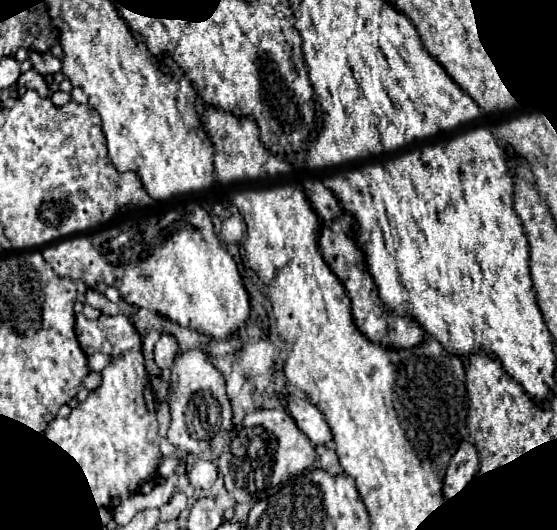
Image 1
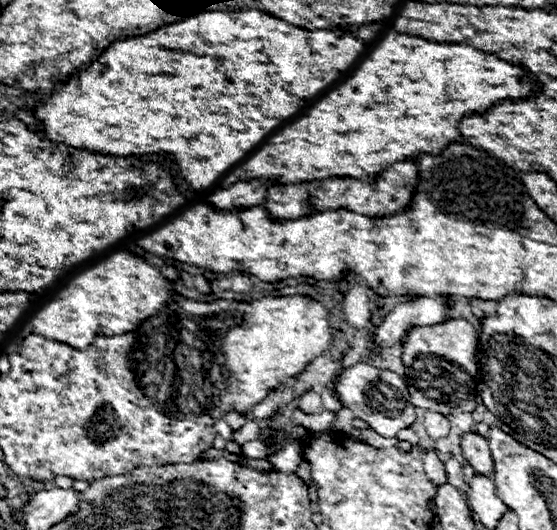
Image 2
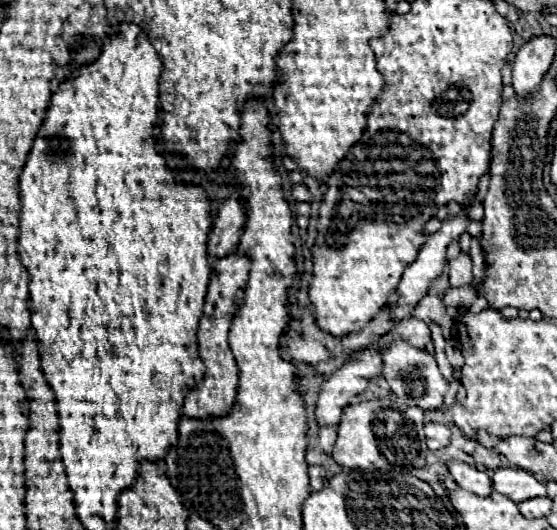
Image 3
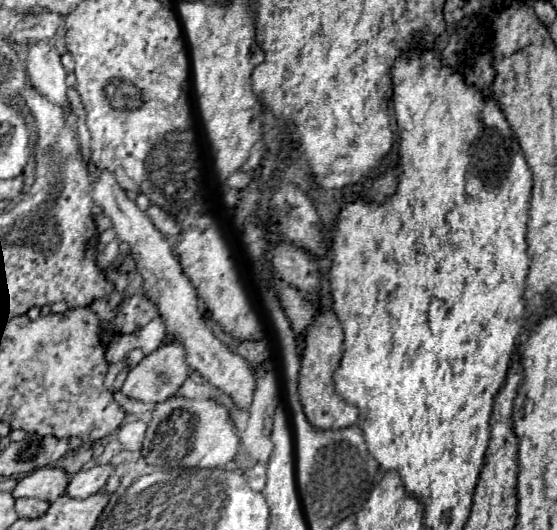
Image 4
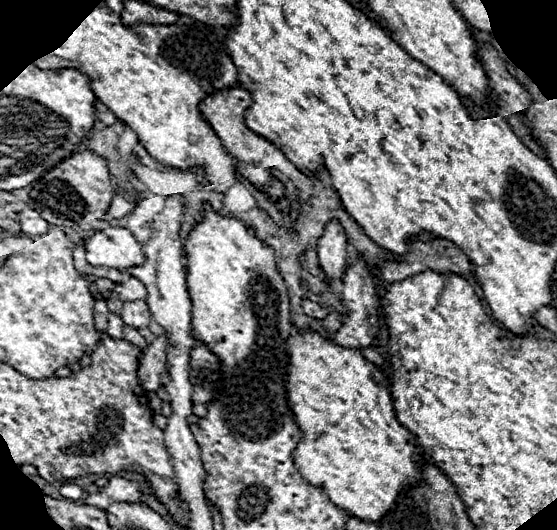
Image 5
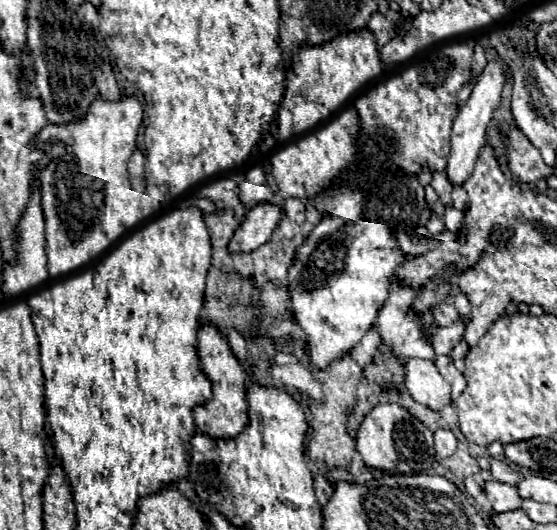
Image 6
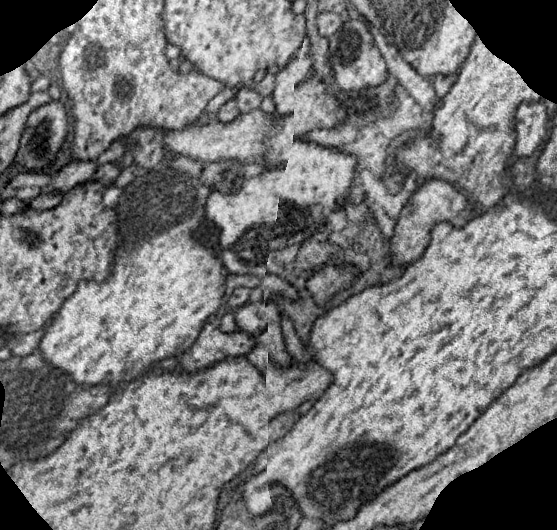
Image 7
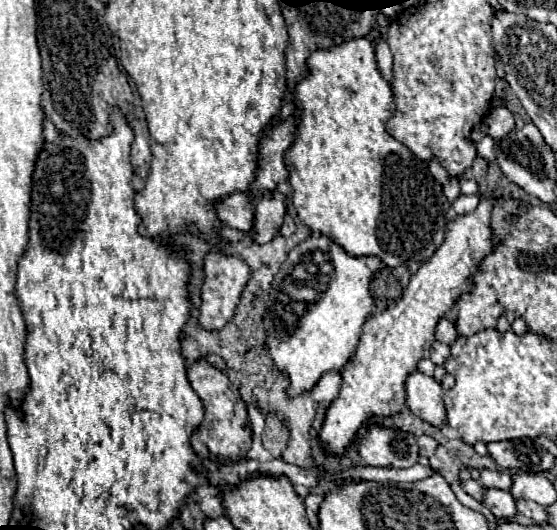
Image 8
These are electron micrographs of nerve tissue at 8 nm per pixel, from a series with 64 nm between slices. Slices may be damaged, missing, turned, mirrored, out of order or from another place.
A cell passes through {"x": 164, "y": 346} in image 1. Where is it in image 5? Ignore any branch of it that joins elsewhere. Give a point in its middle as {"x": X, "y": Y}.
{"x": 134, "y": 313}

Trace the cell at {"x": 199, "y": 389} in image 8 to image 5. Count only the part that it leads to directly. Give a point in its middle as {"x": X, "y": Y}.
{"x": 224, "y": 111}

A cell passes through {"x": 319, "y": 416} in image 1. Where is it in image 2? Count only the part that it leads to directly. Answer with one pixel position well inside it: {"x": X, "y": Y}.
{"x": 425, "y": 311}

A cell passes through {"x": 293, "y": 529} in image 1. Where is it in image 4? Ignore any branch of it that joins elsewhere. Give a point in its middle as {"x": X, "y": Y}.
{"x": 189, "y": 525}

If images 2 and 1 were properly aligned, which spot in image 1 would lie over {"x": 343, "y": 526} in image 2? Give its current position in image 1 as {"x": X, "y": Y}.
{"x": 71, "y": 435}

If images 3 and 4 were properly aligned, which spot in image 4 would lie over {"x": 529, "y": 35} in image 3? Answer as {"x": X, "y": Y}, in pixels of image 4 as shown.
{"x": 46, "y": 31}

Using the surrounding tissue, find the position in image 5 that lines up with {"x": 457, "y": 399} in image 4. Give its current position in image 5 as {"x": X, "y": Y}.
{"x": 339, "y": 49}

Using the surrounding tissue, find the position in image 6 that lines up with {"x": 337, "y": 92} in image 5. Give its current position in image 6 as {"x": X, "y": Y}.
{"x": 118, "y": 351}

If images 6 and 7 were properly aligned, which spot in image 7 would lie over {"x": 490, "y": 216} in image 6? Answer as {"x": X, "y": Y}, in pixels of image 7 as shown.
{"x": 111, "y": 115}

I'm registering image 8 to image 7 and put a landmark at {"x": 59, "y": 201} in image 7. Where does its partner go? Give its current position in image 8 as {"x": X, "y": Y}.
{"x": 473, "y": 138}

